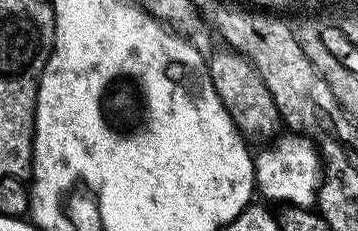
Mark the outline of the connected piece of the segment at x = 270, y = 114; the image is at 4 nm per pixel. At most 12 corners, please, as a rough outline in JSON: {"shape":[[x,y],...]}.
{"shape":[[230,47],[210,54],[213,87],[244,138],[281,122],[257,67]]}

